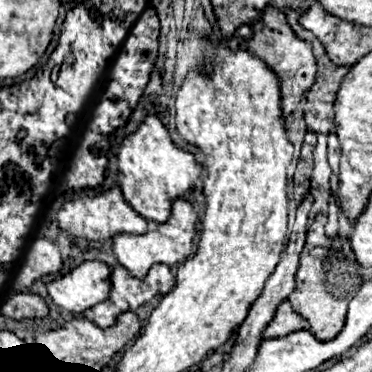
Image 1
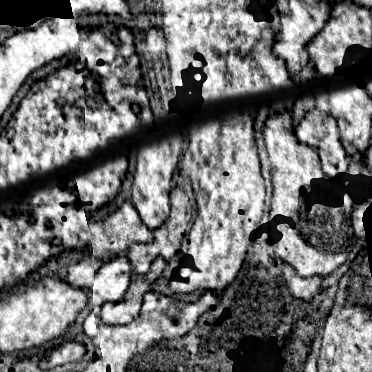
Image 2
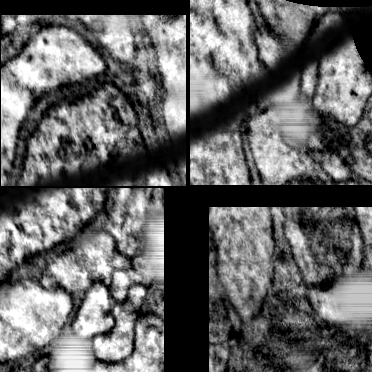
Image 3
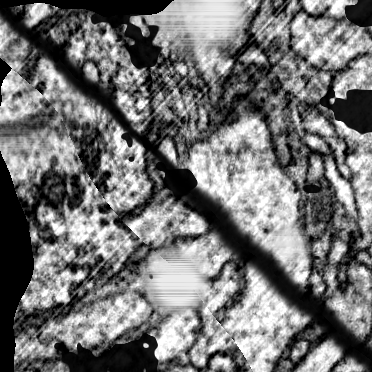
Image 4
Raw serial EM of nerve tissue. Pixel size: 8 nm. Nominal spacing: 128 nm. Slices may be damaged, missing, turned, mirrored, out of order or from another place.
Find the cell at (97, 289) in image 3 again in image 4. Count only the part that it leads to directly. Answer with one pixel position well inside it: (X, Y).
(179, 332)

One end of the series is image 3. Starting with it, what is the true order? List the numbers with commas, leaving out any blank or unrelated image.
3, 2, 1, 4

